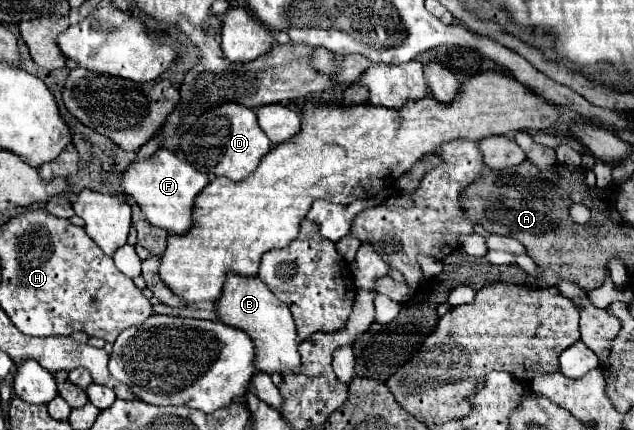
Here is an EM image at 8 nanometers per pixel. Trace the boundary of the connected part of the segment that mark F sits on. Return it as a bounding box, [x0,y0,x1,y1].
[121,148,207,234]

